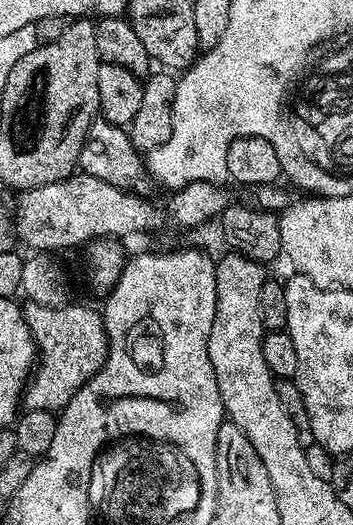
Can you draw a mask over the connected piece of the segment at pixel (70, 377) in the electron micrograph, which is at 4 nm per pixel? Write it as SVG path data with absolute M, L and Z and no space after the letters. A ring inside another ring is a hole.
M65 302L59 307L25 303L22 315L36 343L38 359L22 397L24 412L46 410L56 414L100 368L108 357L108 335L99 311L84 304Z

